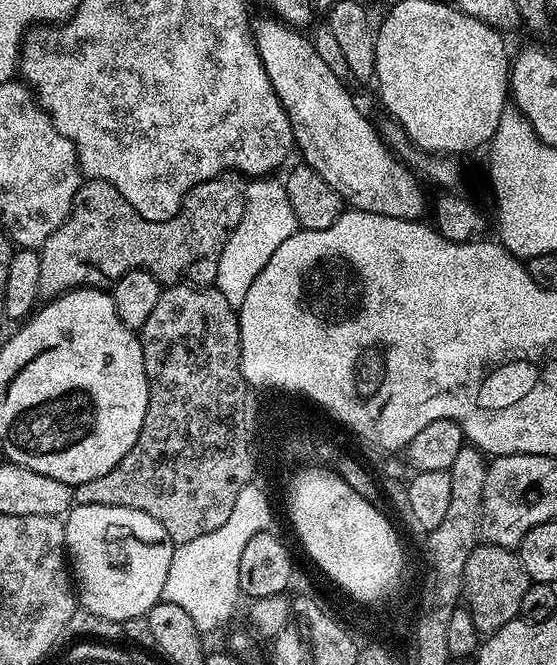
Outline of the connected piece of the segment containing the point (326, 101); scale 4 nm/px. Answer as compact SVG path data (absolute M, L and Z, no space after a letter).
M271 18L272 20L260 20L255 21L252 24L252 40L256 43L256 49L258 54L262 58L262 66L266 66L266 78L270 78L270 86L274 86L274 94L278 94L278 98L282 102L282 106L286 110L286 118L290 118L290 126L292 127L292 138L295 147L300 148L300 152L304 155L303 163L314 169L318 174L322 174L322 178L326 178L326 182L330 182L330 186L334 186L334 190L338 190L341 201L349 209L358 212L373 212L374 214L382 214L383 216L389 216L390 218L402 218L403 220L420 220L422 214L420 211L424 208L424 192L421 181L418 179L415 172L404 163L403 160L397 158L392 149L384 143L377 125L371 124L366 117L360 113L360 108L356 105L354 97L348 93L348 88L343 83L345 82L341 77L334 74L334 70L330 70L330 66L326 66L326 62L322 62L322 58L318 55L318 50L314 50L311 39L307 35L303 36L303 31L297 30L291 24L285 24L283 20L279 18Z

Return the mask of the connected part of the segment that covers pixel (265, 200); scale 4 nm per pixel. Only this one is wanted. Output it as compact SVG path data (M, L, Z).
M252 178L245 183L244 213L222 250L222 258L218 258L214 286L222 298L226 298L226 302L237 310L242 306L242 298L246 298L246 290L250 290L254 278L262 274L262 266L274 258L274 252L286 242L286 238L298 231L294 206L290 206L284 185L279 179L272 179L276 178Z

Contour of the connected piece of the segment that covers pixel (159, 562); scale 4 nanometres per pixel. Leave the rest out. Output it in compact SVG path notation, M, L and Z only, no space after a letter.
M76 504L68 509L63 517L64 521L64 547L66 549L67 559L70 561L70 572L74 577L74 588L78 593L79 603L88 612L93 612L96 616L101 616L104 620L136 620L147 617L148 611L160 603L164 587L166 586L166 574L170 574L170 558L174 547L169 540L166 530L162 530L162 522L154 522L150 514L142 514L142 510L130 510L126 506L86 506L85 504Z

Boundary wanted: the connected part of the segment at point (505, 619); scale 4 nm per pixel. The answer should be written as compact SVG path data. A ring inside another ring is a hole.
M481 542L470 554L464 571L464 592L476 629L482 634L497 632L502 626L517 619L530 581L519 555L511 548Z

